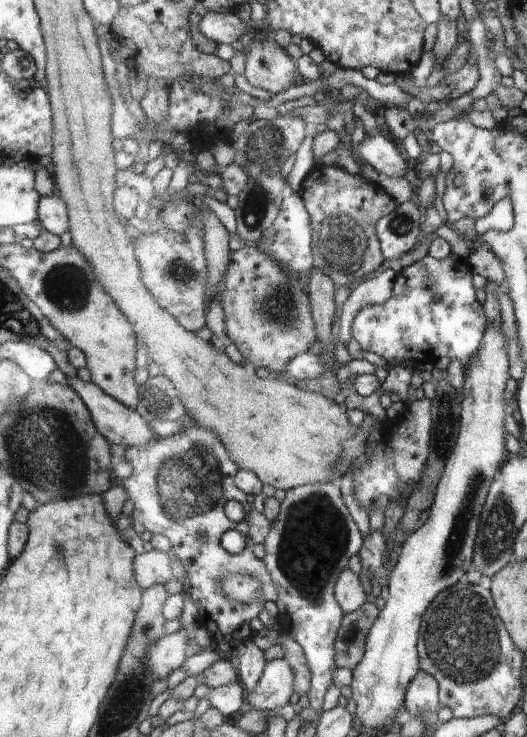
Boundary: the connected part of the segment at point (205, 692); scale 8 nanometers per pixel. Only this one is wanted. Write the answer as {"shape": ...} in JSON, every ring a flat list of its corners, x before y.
{"shape":[[239,679,216,688,208,688,204,683,196,685,196,698,208,698,210,706,220,710,227,719,240,712,246,705,246,692]]}

